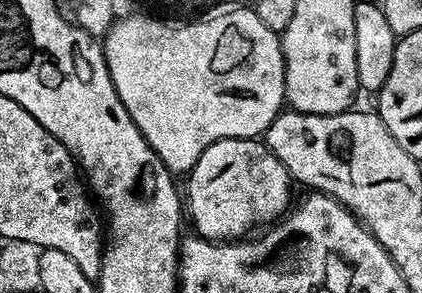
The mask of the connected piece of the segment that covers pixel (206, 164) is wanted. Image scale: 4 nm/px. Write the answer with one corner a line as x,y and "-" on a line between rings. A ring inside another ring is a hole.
228,137
222,141
211,143
211,147
207,147
207,151
203,151
203,155
199,155
199,159
195,163
195,167
189,170
187,180
189,180
189,197
187,193
187,213
188,216
189,213
193,216
193,225
197,228
194,230
196,230
196,232
207,241
232,241
234,239
241,239
244,238
250,231
256,230
258,227
265,227
270,223
276,222
278,219
284,217
287,210
290,208
291,200
289,201
289,196
292,195
294,189
294,186
291,184
291,178
289,172
287,171
287,167
283,167
283,163
279,163
279,159
267,148
267,146
265,146
264,143
260,140
250,139
247,137

